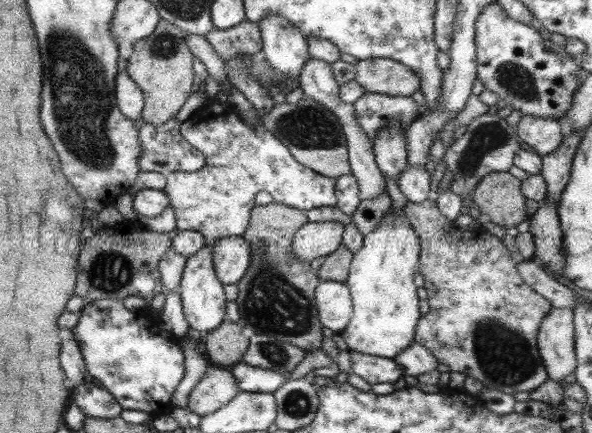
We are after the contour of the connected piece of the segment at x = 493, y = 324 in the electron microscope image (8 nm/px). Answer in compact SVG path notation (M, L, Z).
M424 199L422 203L406 202L403 207L403 213L409 225L416 231L416 235L419 237L420 251L417 271L422 275L423 288L426 290L429 306L428 313L422 315L422 317L417 320L413 342L425 347L425 349L437 360L438 364L448 367L449 372L462 373L465 377L473 377L476 381L480 381L483 388L486 390L493 389L512 395L517 391L532 391L536 389L540 383L544 383L546 379L549 379L541 363L541 358L538 356L536 335L540 328L539 324L541 319L544 318L546 313L551 309L550 303L523 282L523 279L518 275L518 269L516 269L517 263L510 258L509 250L504 246L504 243L502 244L502 239L490 234L482 226L473 228L469 231L460 231L452 222L448 221L440 211L438 211L435 201L430 199Z

